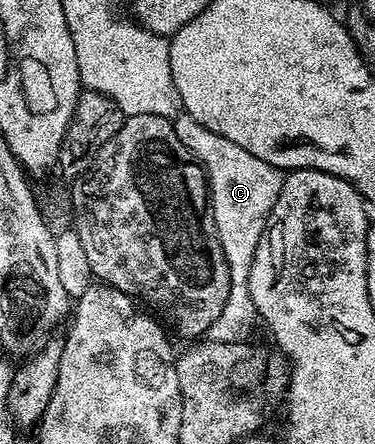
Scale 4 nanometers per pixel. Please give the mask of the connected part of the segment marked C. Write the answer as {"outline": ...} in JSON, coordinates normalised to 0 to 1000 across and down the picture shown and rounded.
{"outline":[[[477,257],[461,264],[459,277],[469,311],[501,329],[501,338],[549,383],[560,477],[571,484],[597,586],[608,590],[608,680],[597,680],[587,716],[565,725],[555,757],[576,770],[632,775],[659,764],[667,734],[683,723],[672,662],[661,653],[661,617],[672,617],[672,581],[683,581],[683,554],[693,554],[725,464],[736,464],[736,446],[747,446],[757,387],[683,356],[683,347],[661,347],[651,329],[629,329],[629,320],[608,320],[608,311],[555,293],[555,284],[533,284],[523,266]]]}

